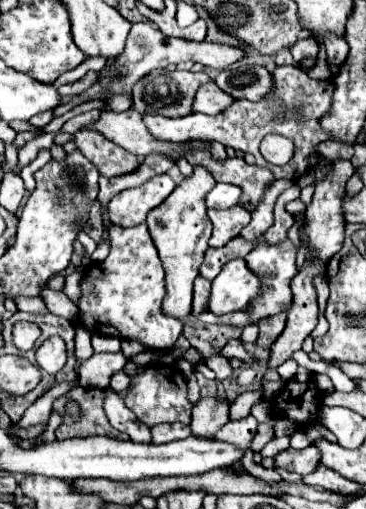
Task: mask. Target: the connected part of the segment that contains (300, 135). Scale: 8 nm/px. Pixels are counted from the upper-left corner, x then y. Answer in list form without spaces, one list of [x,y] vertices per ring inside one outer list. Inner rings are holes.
[[[290,65],[274,69],[272,77],[274,77],[276,89],[258,103],[236,101],[232,107],[224,109],[224,113],[220,113],[216,117],[200,115],[200,113],[192,113],[182,119],[168,119],[162,115],[144,115],[144,125],[160,141],[178,141],[180,143],[180,141],[188,141],[188,139],[214,139],[236,151],[240,149],[244,153],[252,153],[256,157],[258,165],[270,169],[276,179],[292,181],[306,171],[306,167],[308,167],[306,157],[314,151],[314,145],[328,139],[326,133],[320,129],[318,119],[330,109],[334,85],[332,85],[332,81],[314,81],[298,67],[290,67]],[[268,133],[276,133],[276,135],[282,135],[282,137],[288,137],[290,141],[294,141],[294,147],[296,147],[294,157],[282,167],[270,165],[260,155],[260,141]]]

